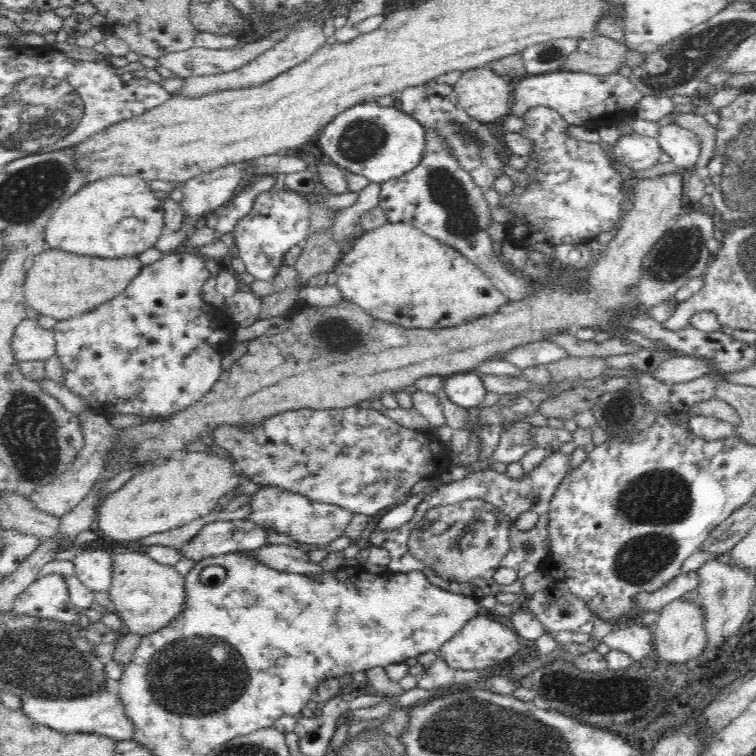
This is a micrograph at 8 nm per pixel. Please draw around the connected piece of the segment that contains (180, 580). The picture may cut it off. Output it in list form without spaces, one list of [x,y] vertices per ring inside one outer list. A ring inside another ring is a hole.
[[[118,550],[113,557],[111,585],[107,591],[115,606],[114,612],[124,620],[130,632],[149,635],[179,615],[186,598],[185,577],[174,566],[160,564],[144,551]]]

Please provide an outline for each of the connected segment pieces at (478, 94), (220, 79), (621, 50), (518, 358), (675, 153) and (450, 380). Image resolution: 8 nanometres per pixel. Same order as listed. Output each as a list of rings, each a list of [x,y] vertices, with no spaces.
[[[486,66],[463,71],[453,89],[461,107],[483,123],[501,120],[511,108],[513,82]]]
[[[304,20],[304,22],[298,22],[298,28],[294,28],[282,40],[278,40],[276,44],[270,50],[263,52],[262,55],[257,56],[253,61],[248,64],[237,68],[236,70],[206,76],[193,76],[184,79],[183,87],[178,93],[182,96],[187,96],[188,98],[194,98],[194,96],[206,96],[210,92],[220,92],[222,90],[238,89],[238,88],[252,88],[252,86],[258,86],[272,80],[275,76],[282,74],[302,64],[305,60],[308,60],[312,54],[320,50],[324,45],[326,45],[326,37],[323,35],[323,28],[321,25],[319,27],[314,27],[314,21]]]
[[[596,35],[579,41],[577,49],[564,61],[560,70],[609,75],[616,73],[624,63],[630,48],[613,38]]]
[[[551,340],[534,341],[514,347],[502,356],[502,361],[511,362],[520,371],[526,368],[552,364],[568,356],[566,350]]]
[[[675,122],[660,128],[657,134],[659,145],[678,168],[690,170],[698,163],[701,153],[700,139],[692,130],[678,126]]]
[[[473,371],[446,378],[443,390],[451,402],[464,409],[479,408],[487,394],[483,381]]]

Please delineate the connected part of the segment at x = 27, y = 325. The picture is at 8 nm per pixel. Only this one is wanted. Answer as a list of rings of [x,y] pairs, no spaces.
[[[34,315],[22,320],[11,338],[11,349],[17,361],[48,360],[55,356],[54,331],[42,328]]]

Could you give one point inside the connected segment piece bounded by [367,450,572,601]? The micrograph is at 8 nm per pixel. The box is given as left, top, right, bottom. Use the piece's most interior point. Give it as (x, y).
(464, 531)

